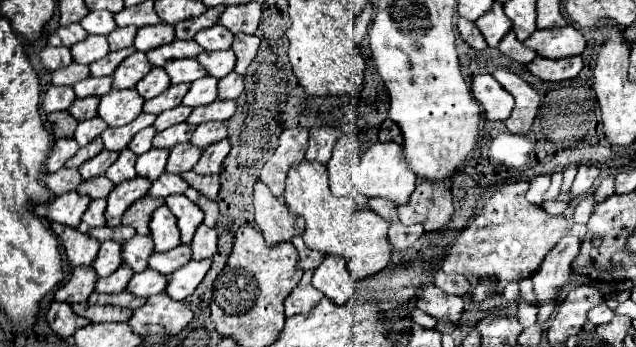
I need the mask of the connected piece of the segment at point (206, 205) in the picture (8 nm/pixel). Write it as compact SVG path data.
M188 187L186 189L186 193L184 193L190 201L194 201L202 211L204 211L204 225L208 225L208 227L214 227L214 223L216 223L216 217L218 217L218 203L216 201L212 201L212 199L208 199L208 197L204 197L204 195L200 195L196 189L192 189L192 187Z

